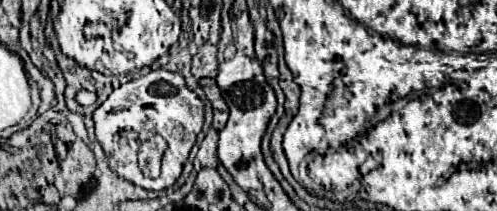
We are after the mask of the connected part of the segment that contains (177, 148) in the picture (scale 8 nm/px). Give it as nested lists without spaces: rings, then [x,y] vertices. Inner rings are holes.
[[[155,69],[147,75],[141,75],[137,79],[131,79],[123,83],[119,89],[115,89],[107,101],[95,109],[93,121],[95,121],[95,135],[101,143],[109,167],[123,179],[151,191],[163,191],[169,189],[183,171],[183,165],[187,163],[189,151],[193,149],[197,135],[203,129],[203,111],[205,103],[193,93],[181,73],[171,73],[167,69]],[[153,135],[161,135],[167,141],[167,151],[161,161],[161,175],[157,179],[143,177],[143,173],[137,167],[137,151],[139,145]]]

